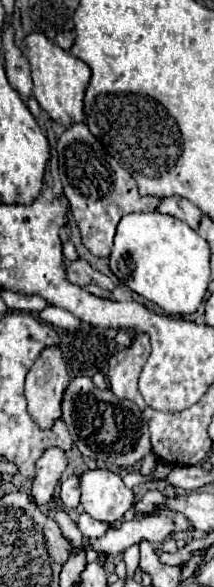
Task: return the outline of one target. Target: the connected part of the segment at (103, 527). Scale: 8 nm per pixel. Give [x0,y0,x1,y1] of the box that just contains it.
[77,513,109,539]

